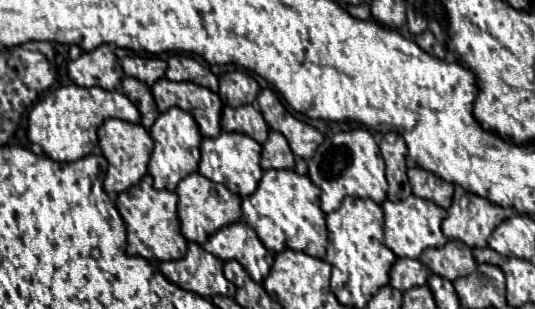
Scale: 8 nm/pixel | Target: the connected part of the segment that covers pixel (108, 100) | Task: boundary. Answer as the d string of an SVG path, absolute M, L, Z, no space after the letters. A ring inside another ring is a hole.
M67 85L55 89L49 97L39 101L29 113L29 139L43 147L45 155L53 161L77 161L97 149L97 129L111 117L139 123L137 107L117 91L105 91L101 87Z

